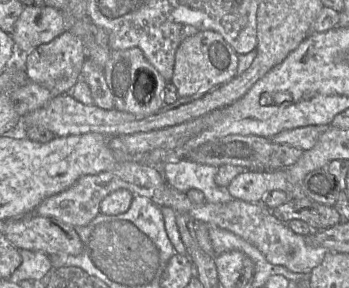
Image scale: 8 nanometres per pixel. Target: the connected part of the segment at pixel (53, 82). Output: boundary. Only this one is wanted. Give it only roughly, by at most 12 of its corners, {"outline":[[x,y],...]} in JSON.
{"outline":[[65,31],[24,55],[30,82],[56,96],[80,79],[86,51]]}

